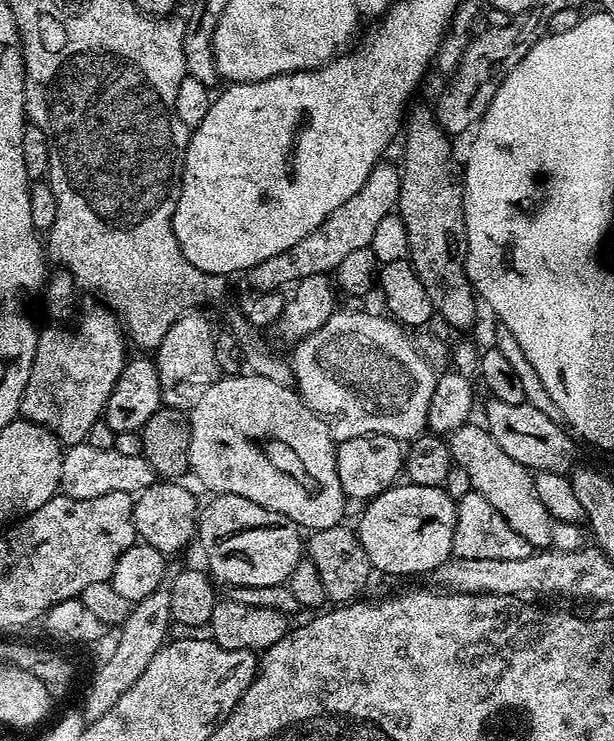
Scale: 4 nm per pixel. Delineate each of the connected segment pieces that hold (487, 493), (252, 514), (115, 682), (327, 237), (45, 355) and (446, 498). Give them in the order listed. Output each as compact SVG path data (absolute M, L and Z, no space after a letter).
M466 423L454 429L447 437L453 465L466 470L472 491L482 494L482 498L486 498L486 502L490 502L490 506L494 506L494 510L502 514L502 518L508 523L510 530L514 530L514 534L526 538L526 542L534 550L547 549L550 545L550 526L553 518L546 506L542 506L538 490L534 490L533 473L514 462L514 458L510 458L506 450L502 450L502 446L494 442L487 427L477 424Z
M226 493L213 495L208 505L203 505L198 516L198 544L208 559L206 565L213 581L224 586L237 588L238 586L278 586L290 578L294 566L302 559L302 529L290 518L284 517L266 506L258 505L248 498L239 497L238 494Z
M168 582L160 584L158 590L154 590L154 594L146 594L146 598L135 601L129 607L128 617L119 625L120 637L117 638L108 661L93 674L92 681L88 684L88 693L84 696L84 708L82 707L85 721L91 722L102 718L102 714L111 710L118 702L118 698L122 698L122 694L126 694L126 690L130 690L130 686L134 686L134 682L142 678L154 654L158 654L158 650L163 648L169 639L169 625L172 622Z
M381 162L373 166L362 190L354 194L354 198L346 198L338 210L334 210L317 228L302 242L290 246L290 250L282 250L274 258L266 258L258 262L248 273L248 280L254 289L260 292L271 292L283 289L283 284L289 286L310 278L314 274L328 276L335 273L338 262L344 261L354 250L371 248L374 229L382 218L393 215L400 199L400 168L397 165Z
M104 306L86 309L81 314L76 328L48 327L52 328L46 329L45 332L43 329L36 338L36 353L20 403L19 415L53 432L60 439L61 445L83 444L90 434L90 426L102 419L106 402L114 390L114 382L118 382L118 374L122 374L124 365L130 359L130 353L124 349L126 333L116 313Z
M407 482L397 483L395 486L387 488L382 494L378 494L372 500L363 505L364 513L360 516L360 528L358 535L362 542L362 550L366 550L366 558L370 558L373 569L377 573L386 572L398 576L420 576L435 572L438 566L442 566L452 556L452 539L454 538L454 526L456 525L456 501L444 491L443 487L435 488L434 486L418 486Z

